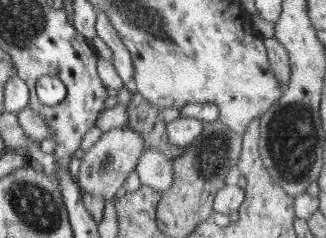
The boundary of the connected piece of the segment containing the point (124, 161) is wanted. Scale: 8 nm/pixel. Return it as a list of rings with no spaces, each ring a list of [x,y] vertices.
[[[115,128],[102,133],[100,139],[92,148],[88,149],[80,165],[78,185],[83,193],[98,195],[103,197],[105,202],[116,200],[116,191],[123,186],[126,178],[132,171],[136,170],[136,165],[142,153],[146,151],[145,139],[140,133],[132,129]]]

